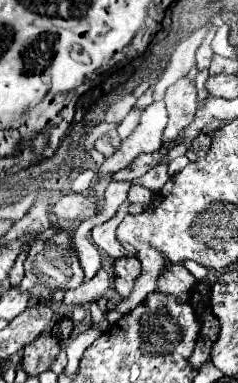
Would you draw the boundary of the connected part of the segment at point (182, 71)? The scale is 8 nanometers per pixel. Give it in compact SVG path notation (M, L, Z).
M203 24L201 28L197 28L195 32L191 32L189 38L185 38L183 42L179 42L171 54L171 62L169 66L165 68L165 72L161 74L161 78L155 82L153 86L153 98L155 100L163 100L165 96L165 90L175 84L177 80L185 78L189 74L189 70L195 66L195 52L197 48L201 46L205 34L209 32L211 24Z

